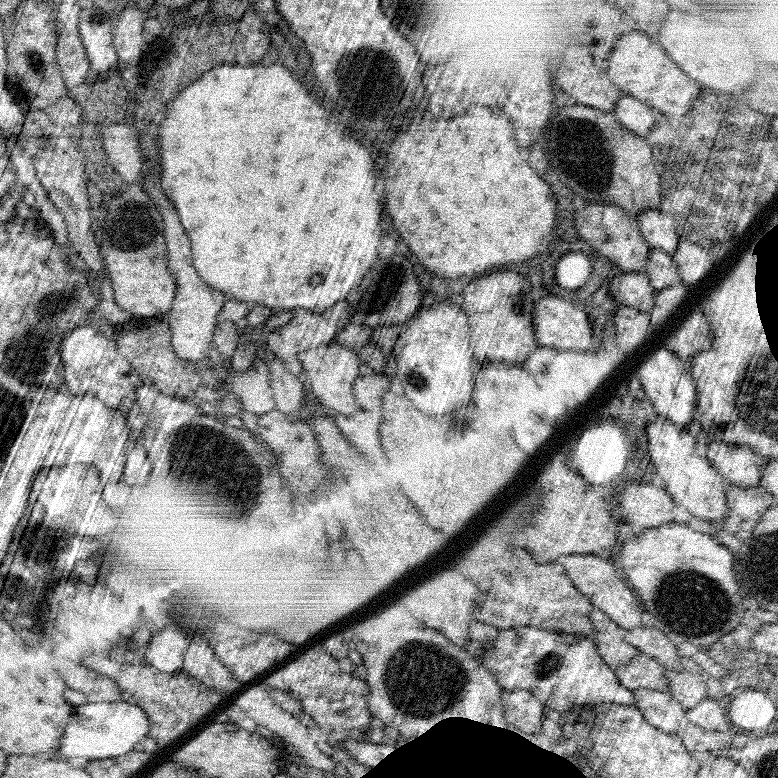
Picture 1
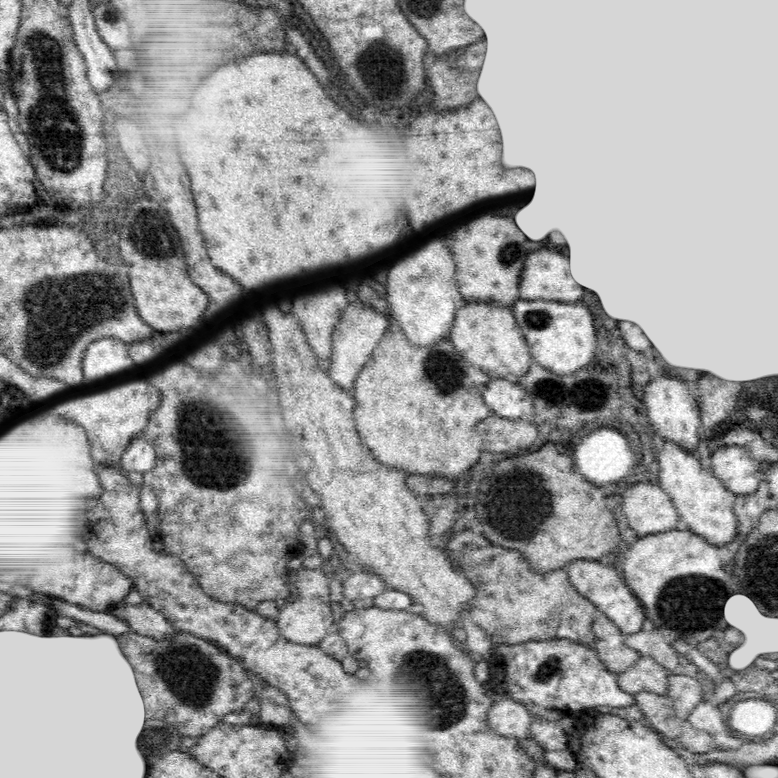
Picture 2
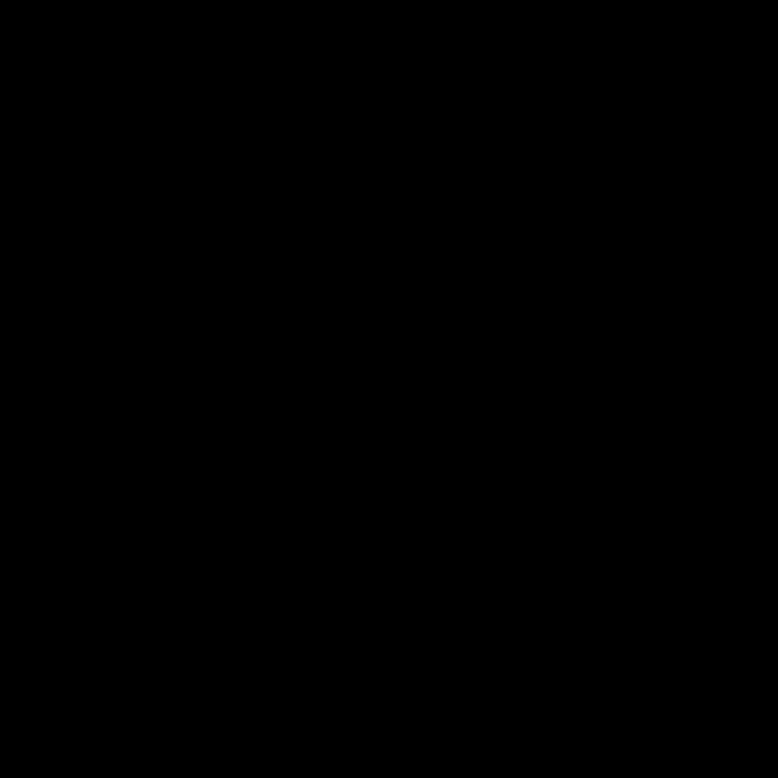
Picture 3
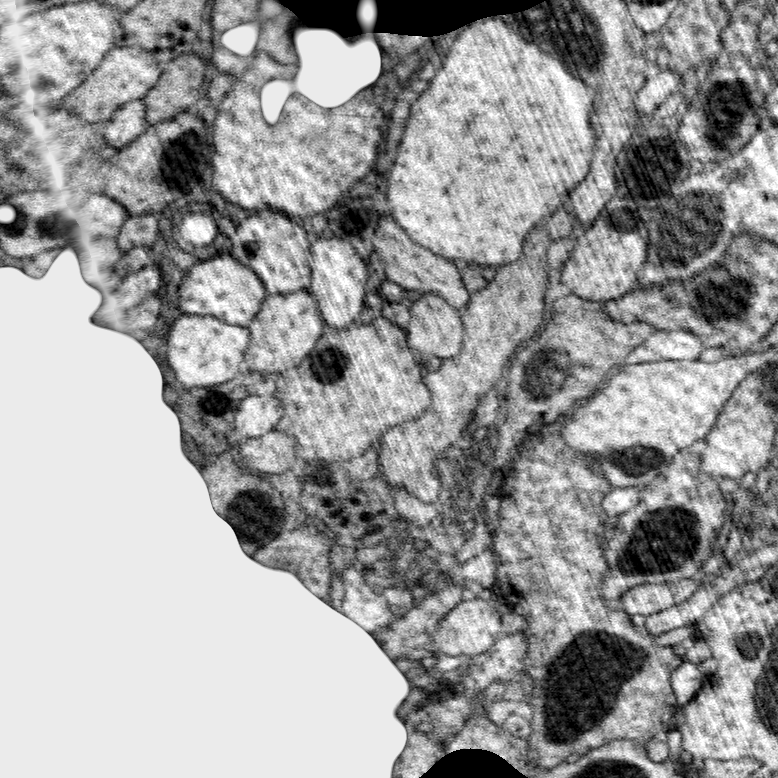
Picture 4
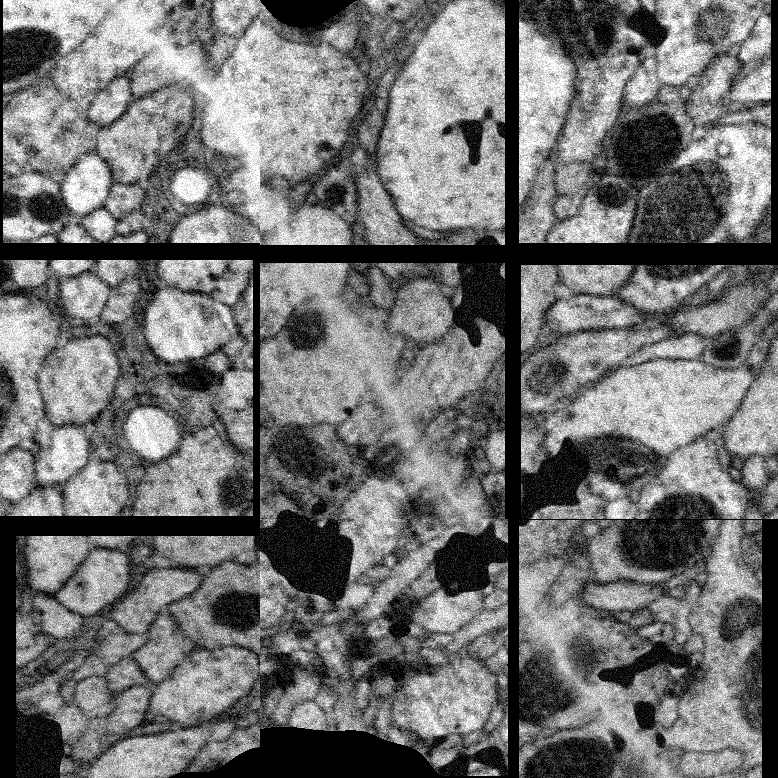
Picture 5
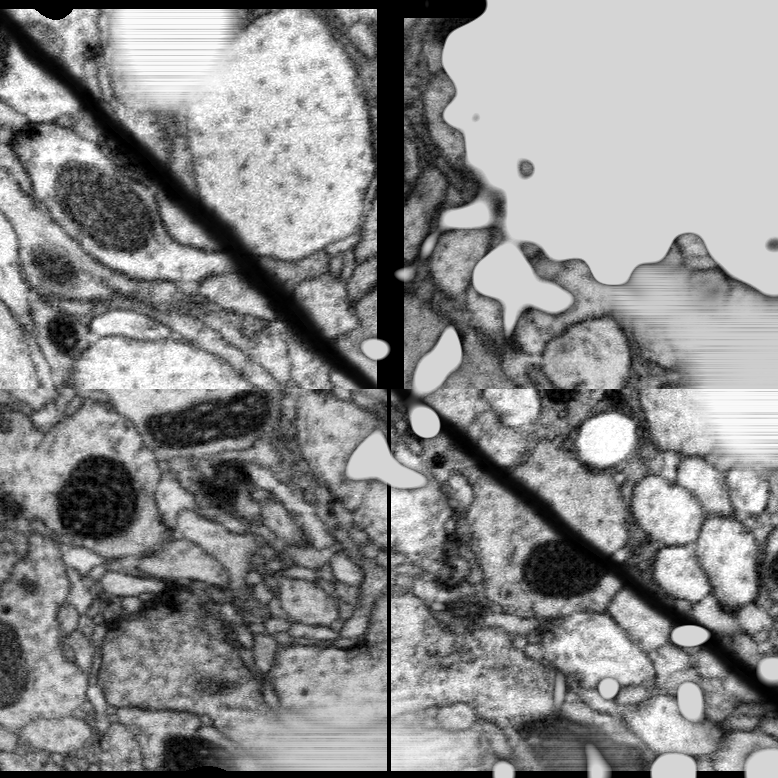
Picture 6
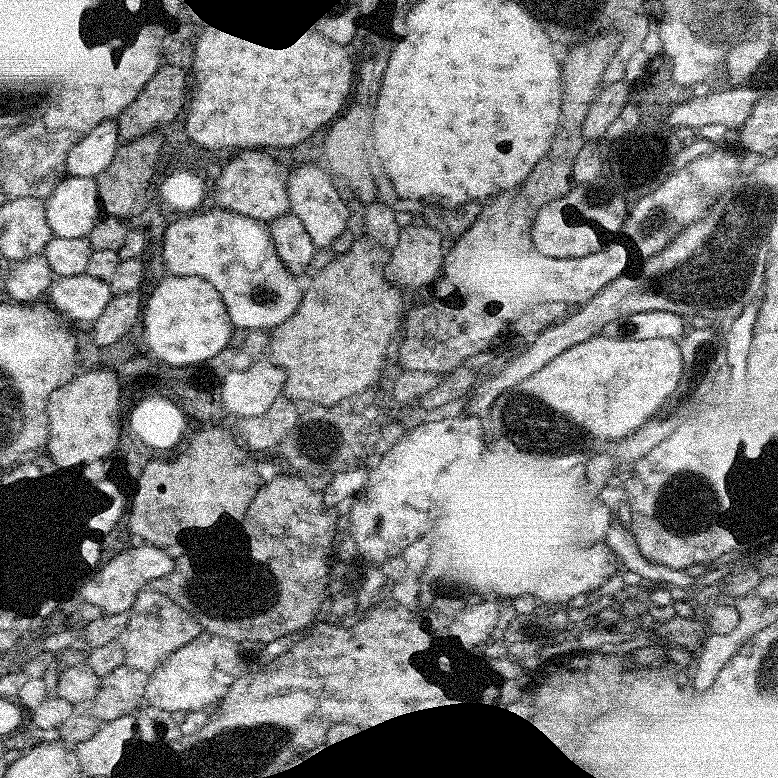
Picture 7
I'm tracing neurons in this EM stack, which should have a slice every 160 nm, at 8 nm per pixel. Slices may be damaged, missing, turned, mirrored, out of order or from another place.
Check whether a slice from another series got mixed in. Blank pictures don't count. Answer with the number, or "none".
none

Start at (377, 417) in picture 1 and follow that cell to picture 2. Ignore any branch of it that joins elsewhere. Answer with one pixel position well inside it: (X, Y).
(362, 327)

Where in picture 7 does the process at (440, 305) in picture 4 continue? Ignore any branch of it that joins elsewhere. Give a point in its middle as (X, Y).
(416, 260)

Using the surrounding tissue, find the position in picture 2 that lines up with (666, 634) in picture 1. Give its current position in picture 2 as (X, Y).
(662, 641)

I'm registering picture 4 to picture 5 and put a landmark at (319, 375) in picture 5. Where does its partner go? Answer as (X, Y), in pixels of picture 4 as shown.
(341, 389)

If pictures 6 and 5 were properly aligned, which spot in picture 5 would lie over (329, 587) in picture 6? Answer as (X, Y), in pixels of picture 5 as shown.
(436, 592)

